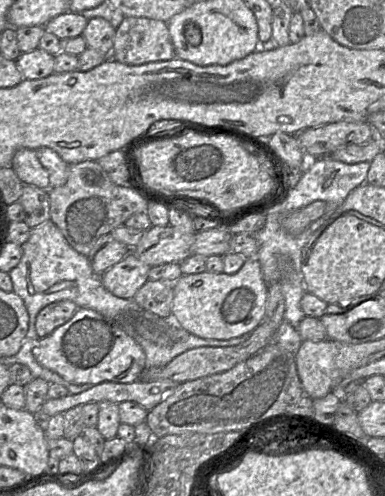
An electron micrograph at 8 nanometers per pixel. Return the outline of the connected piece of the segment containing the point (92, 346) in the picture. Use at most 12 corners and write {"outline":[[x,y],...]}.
{"outline":[[84,307],[33,355],[75,384],[131,383],[146,355]]}

